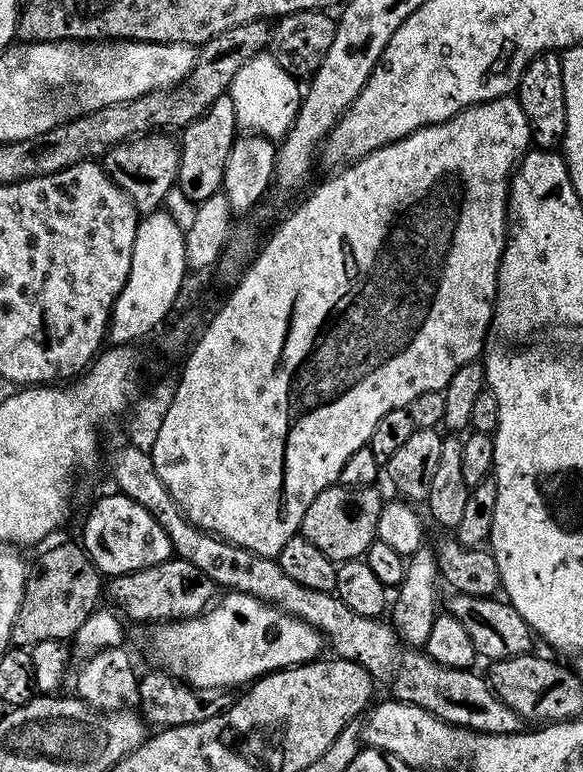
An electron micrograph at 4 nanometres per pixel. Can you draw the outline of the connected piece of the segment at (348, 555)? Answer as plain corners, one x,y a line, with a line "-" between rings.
382,484
344,489
319,495
307,511
301,528
307,542
318,546
337,564
350,564
364,558
376,536
378,540
386,507
386,499
383,498
386,490

